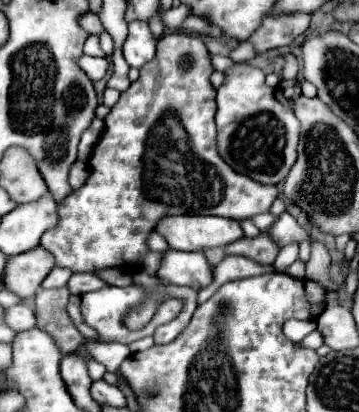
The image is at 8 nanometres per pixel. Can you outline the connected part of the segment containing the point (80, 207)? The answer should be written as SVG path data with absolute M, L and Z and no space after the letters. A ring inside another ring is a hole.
M170 32L170 34L164 34L158 40L154 60L150 60L146 66L140 68L140 78L136 82L132 82L130 88L120 94L120 100L112 106L110 114L106 116L106 120L104 120L106 122L106 132L104 132L104 136L100 138L100 142L96 144L96 148L92 152L92 158L90 158L90 168L92 170L90 170L90 176L88 176L86 184L80 186L78 190L74 190L72 194L68 194L66 198L62 198L62 202L58 202L58 226L50 228L40 240L40 246L54 256L58 266L70 268L72 272L94 272L98 268L132 266L148 252L146 238L154 230L156 222L164 216L170 216L170 214L214 214L214 216L226 216L226 218L232 218L232 220L246 220L246 218L252 218L256 214L270 212L270 206L278 196L276 186L258 184L258 182L246 178L244 174L238 174L236 170L232 170L222 160L222 156L216 150L216 124L214 124L216 88L210 84L212 74L214 74L214 66L212 66L208 48L204 46L204 42L200 38L196 38L192 34L186 34L186 32ZM172 104L178 104L178 112L172 108Z

